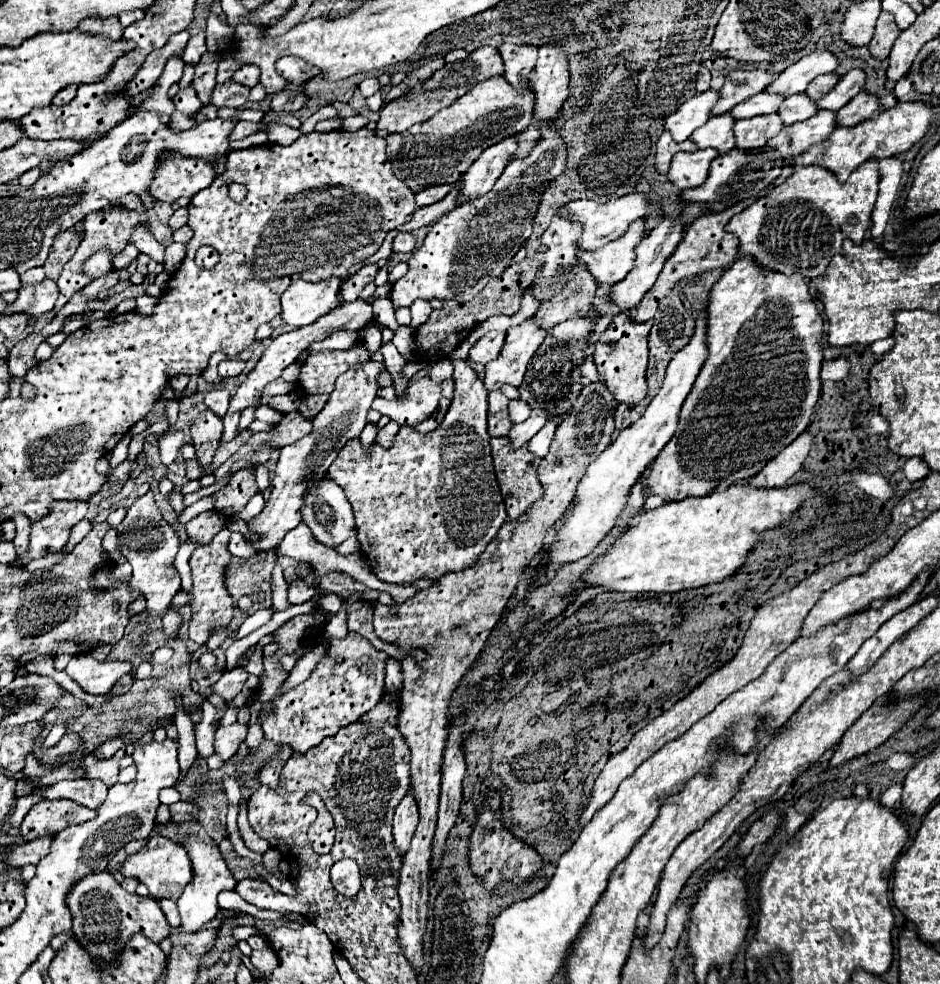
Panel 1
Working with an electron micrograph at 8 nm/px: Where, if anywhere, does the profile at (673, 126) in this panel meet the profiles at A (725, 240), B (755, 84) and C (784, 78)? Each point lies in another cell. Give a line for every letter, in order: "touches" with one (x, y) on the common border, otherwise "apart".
A: apart
B: touches (715, 103)
C: apart

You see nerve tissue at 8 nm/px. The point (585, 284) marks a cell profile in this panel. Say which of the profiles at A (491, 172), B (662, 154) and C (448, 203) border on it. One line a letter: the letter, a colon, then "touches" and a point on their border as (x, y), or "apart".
A: apart
B: apart
C: apart

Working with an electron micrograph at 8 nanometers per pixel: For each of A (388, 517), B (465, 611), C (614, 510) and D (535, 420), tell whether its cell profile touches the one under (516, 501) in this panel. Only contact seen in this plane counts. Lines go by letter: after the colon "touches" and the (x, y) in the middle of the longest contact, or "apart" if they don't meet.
A: touches (497, 479)
B: touches (538, 498)
C: apart
D: touches (513, 446)

